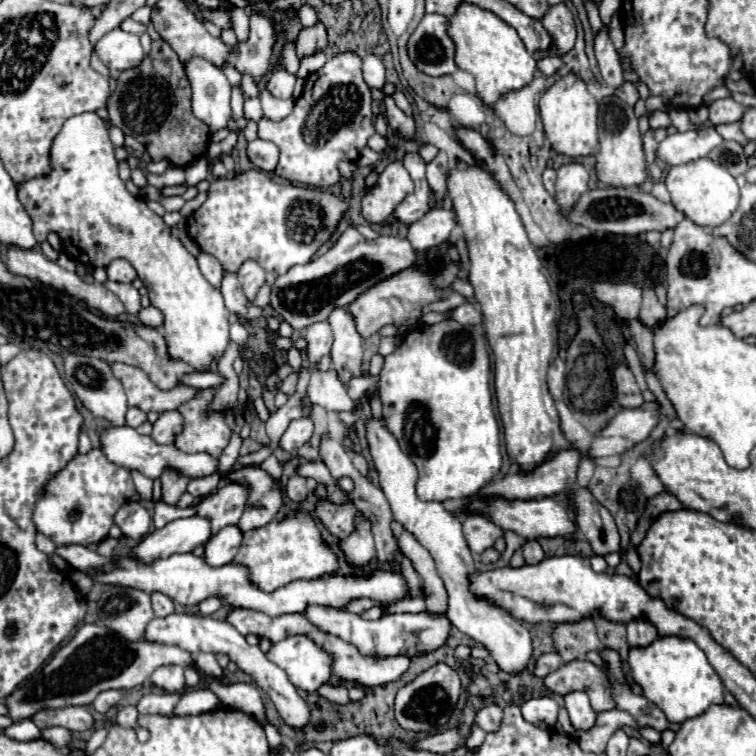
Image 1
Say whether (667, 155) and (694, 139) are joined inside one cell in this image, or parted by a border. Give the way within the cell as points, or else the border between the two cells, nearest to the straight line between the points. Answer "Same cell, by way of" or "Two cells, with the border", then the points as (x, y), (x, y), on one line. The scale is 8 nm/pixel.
Same cell, by way of (676, 141)

